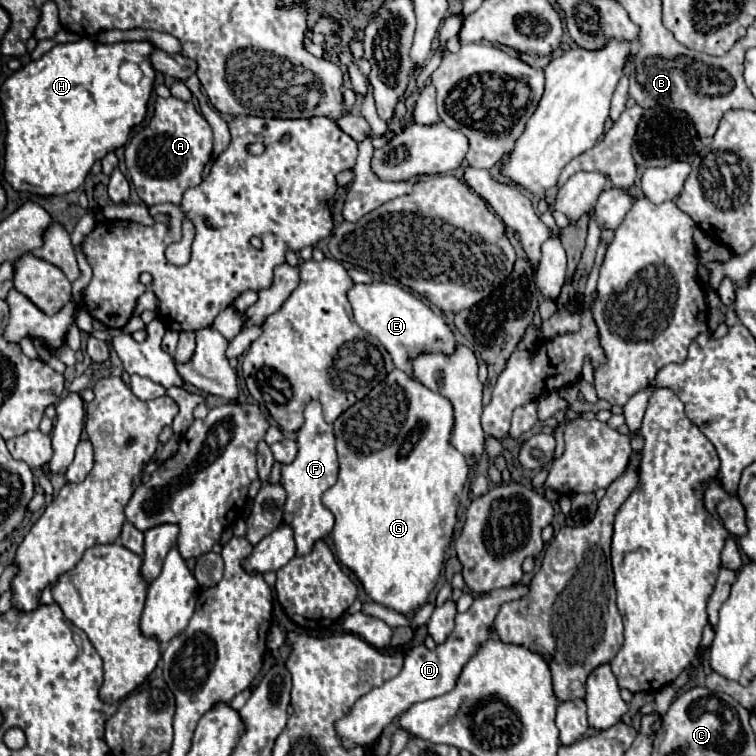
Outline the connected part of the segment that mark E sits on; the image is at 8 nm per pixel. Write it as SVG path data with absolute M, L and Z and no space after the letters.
M369 282L369 284L353 284L347 292L347 298L353 308L355 322L375 336L391 354L391 360L395 368L405 370L411 376L409 368L409 356L417 356L421 352L453 352L455 348L455 336L449 330L449 326L439 318L423 300L419 300L415 294L405 290L399 284L389 282Z

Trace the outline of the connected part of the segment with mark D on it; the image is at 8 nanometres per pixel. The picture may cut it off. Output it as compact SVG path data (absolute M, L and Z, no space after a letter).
M521 582L521 584L513 584L509 588L499 588L499 590L491 590L487 594L479 594L479 596L475 596L475 600L467 612L457 612L455 630L449 634L449 638L443 644L437 644L435 650L429 650L425 644L413 646L409 650L409 654L405 656L403 670L395 678L387 680L383 686L373 688L369 694L365 694L361 700L357 700L357 704L353 704L353 708L351 708L351 712L337 722L337 734L343 740L345 748L351 748L357 744L371 746L379 738L383 728L393 718L407 712L415 702L423 702L423 700L441 696L445 692L451 692L457 684L457 678L459 678L463 666L489 640L495 616L499 614L499 606L503 602L523 598L527 592L529 592L529 586Z

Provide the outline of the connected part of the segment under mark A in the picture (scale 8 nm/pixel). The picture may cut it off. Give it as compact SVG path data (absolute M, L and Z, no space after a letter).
M175 96L171 98L157 98L155 100L155 112L153 118L149 120L149 124L137 132L129 144L125 146L125 164L131 176L131 182L139 194L139 198L143 200L145 206L155 206L155 204L179 204L181 196L187 188L197 186L201 182L201 172L205 168L205 164L211 158L211 150L213 150L213 136L211 136L211 126L207 124L207 120L195 110L193 102L183 102L177 100Z

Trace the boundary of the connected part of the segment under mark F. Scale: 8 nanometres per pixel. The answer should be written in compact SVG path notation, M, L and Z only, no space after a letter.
M311 400L305 406L305 422L299 428L299 454L293 464L281 466L281 484L287 490L287 502L283 506L283 522L287 522L295 532L297 554L303 556L311 552L313 544L325 536L329 536L333 528L333 514L321 504L321 496L327 488L337 482L337 452L335 452L335 436L333 426L323 420L321 402Z

